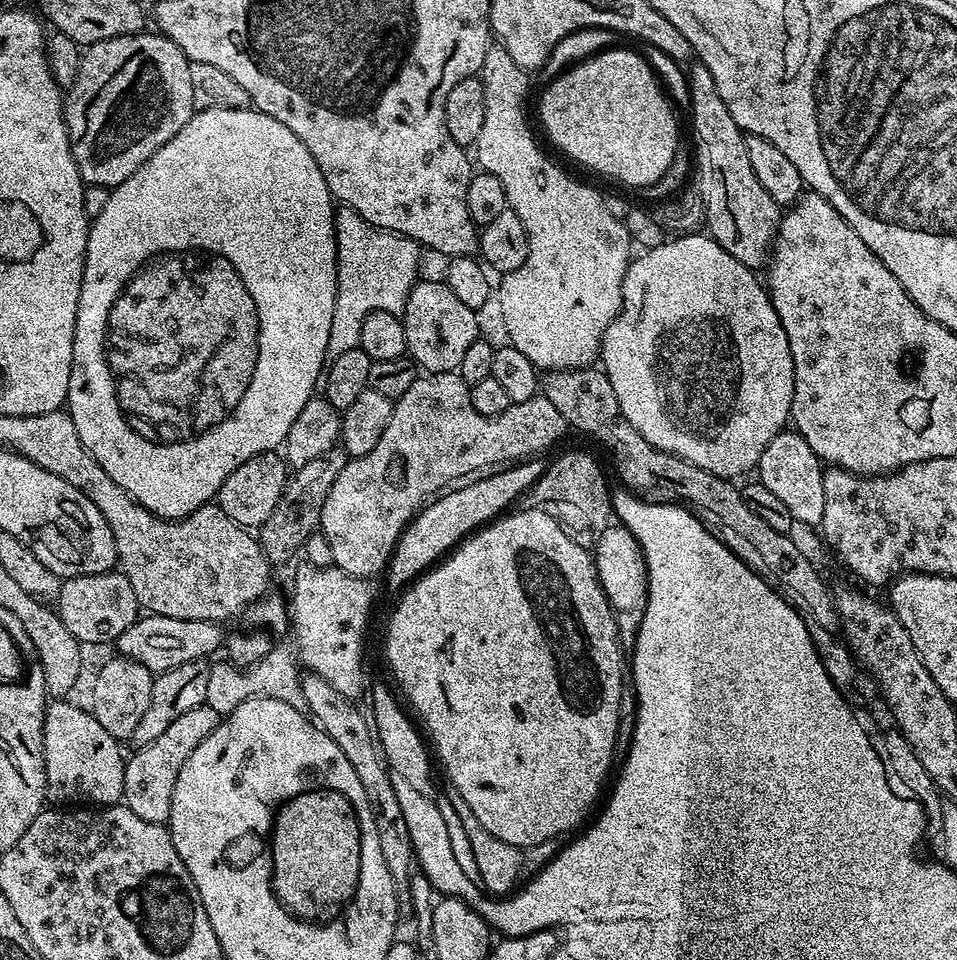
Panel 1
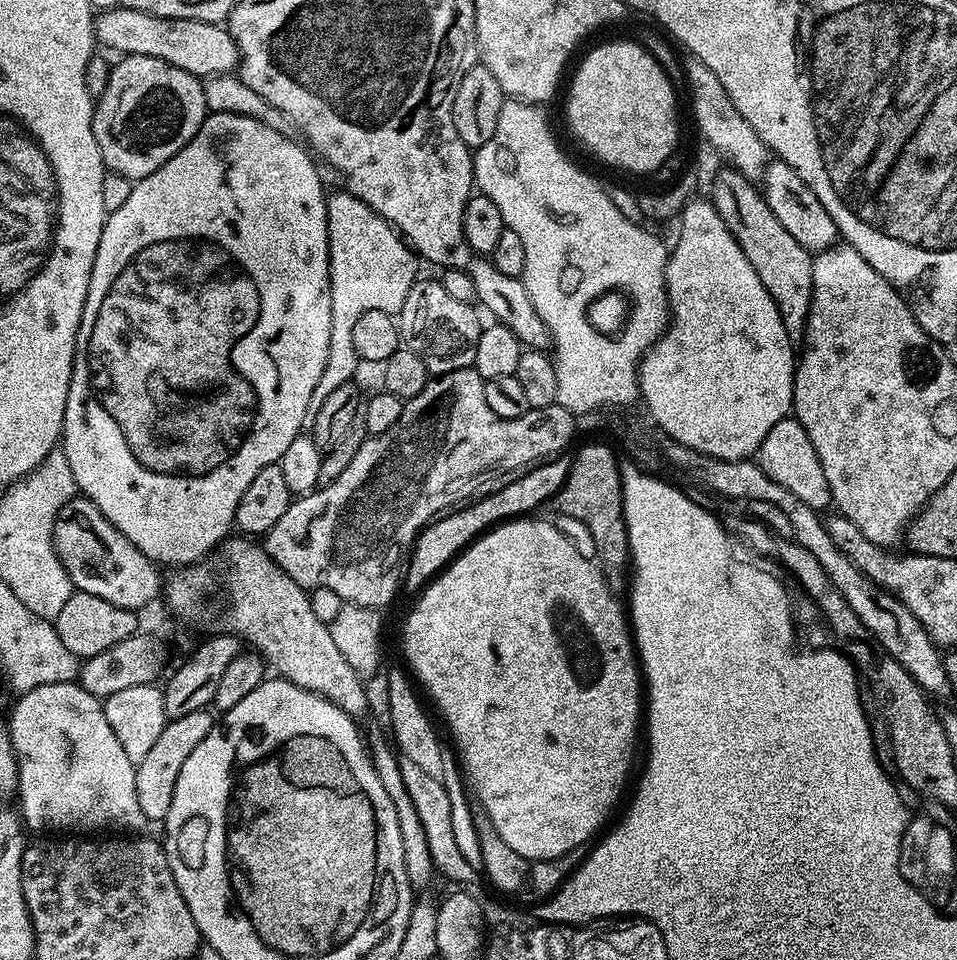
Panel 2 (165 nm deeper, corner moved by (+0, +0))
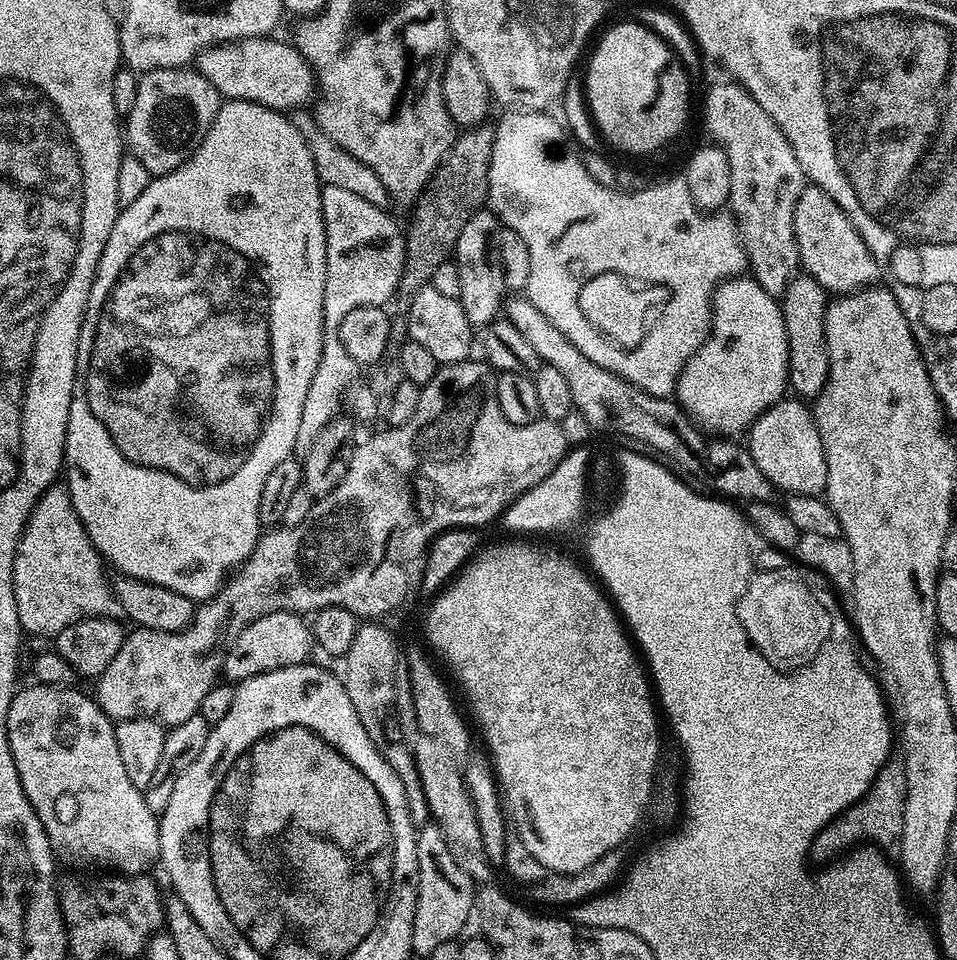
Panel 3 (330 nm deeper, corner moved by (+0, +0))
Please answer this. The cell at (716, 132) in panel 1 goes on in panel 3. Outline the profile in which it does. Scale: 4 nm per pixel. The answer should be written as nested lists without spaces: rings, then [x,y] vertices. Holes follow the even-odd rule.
[[[798,274],[780,300],[788,343],[788,388],[796,391],[793,393],[800,398],[815,398],[828,381],[830,358],[826,350],[826,310],[829,303],[829,292],[807,274]]]

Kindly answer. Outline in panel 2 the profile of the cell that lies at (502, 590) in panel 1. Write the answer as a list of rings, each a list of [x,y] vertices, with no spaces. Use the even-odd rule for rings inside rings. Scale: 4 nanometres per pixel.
[[[536,518],[509,519],[473,540],[419,593],[420,601],[413,606],[404,624],[407,667],[417,681],[420,679],[424,683],[437,710],[444,715],[456,739],[454,748],[466,773],[467,783],[472,792],[476,791],[473,792],[475,799],[485,808],[502,841],[529,862],[558,858],[558,854],[566,854],[566,850],[574,850],[574,846],[588,844],[591,836],[605,827],[604,819],[611,814],[612,807],[624,792],[632,751],[636,748],[636,731],[642,728],[642,672],[638,667],[638,653],[625,609],[623,612],[619,602],[612,597],[604,581],[605,573],[595,563],[592,565],[554,525],[532,519]]]

